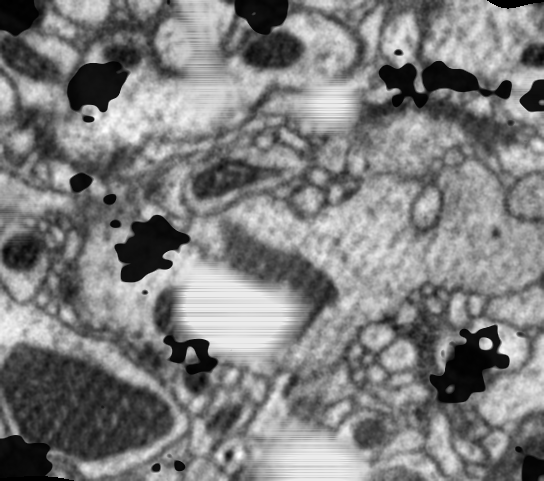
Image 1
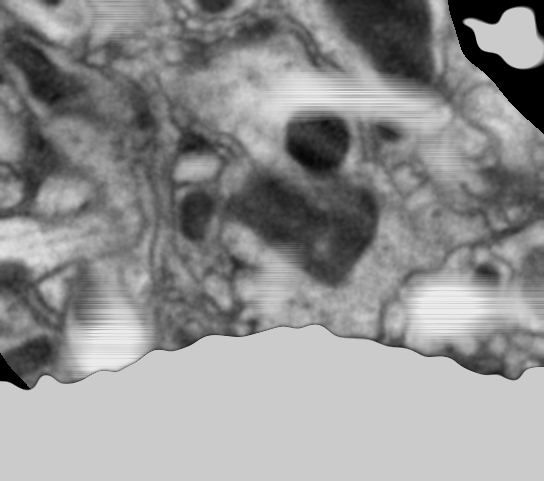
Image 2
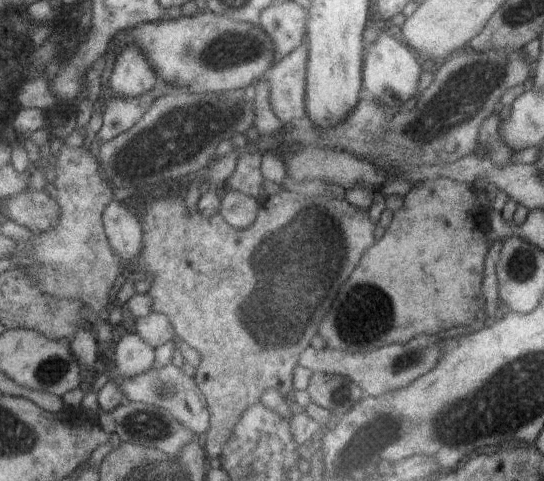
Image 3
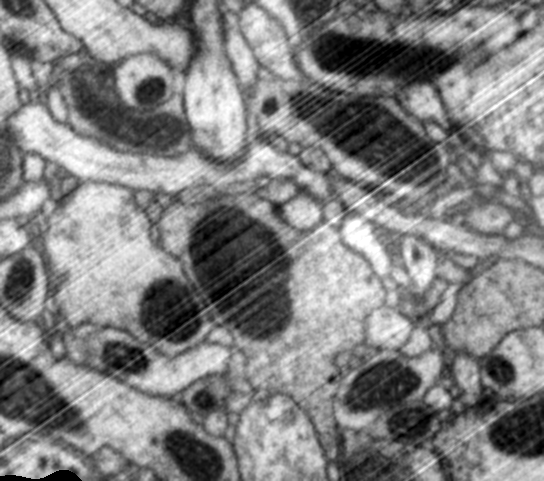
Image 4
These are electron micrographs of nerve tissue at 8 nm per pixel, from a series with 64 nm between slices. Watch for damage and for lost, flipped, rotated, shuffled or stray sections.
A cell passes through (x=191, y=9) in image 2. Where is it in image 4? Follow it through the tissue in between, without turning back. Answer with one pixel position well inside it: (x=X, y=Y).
(x=21, y=284)

